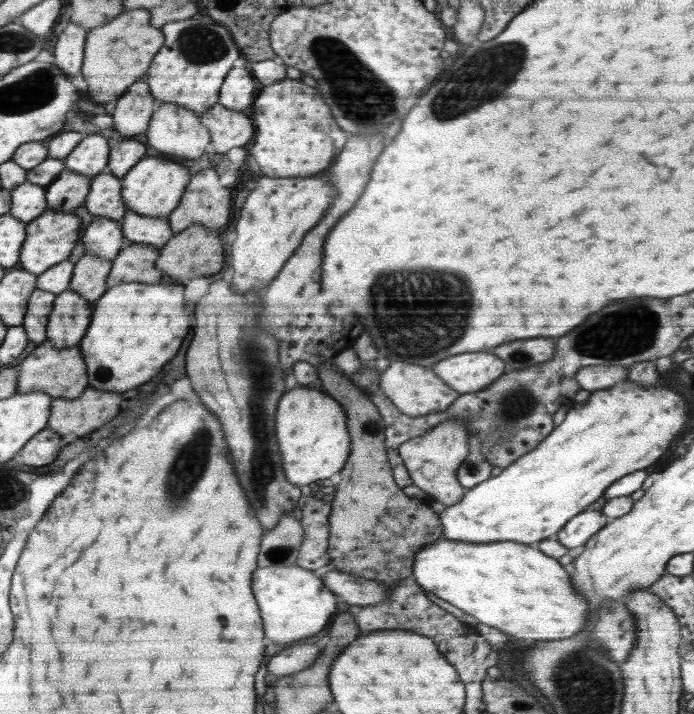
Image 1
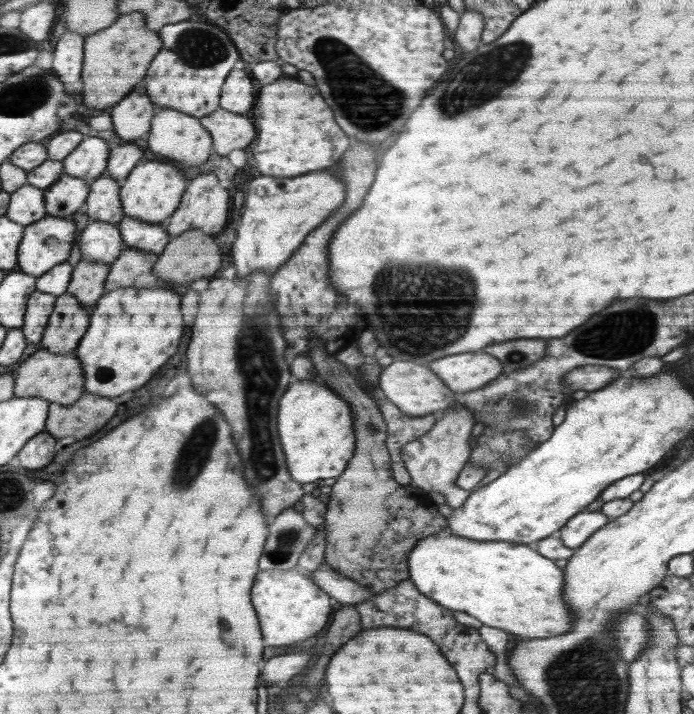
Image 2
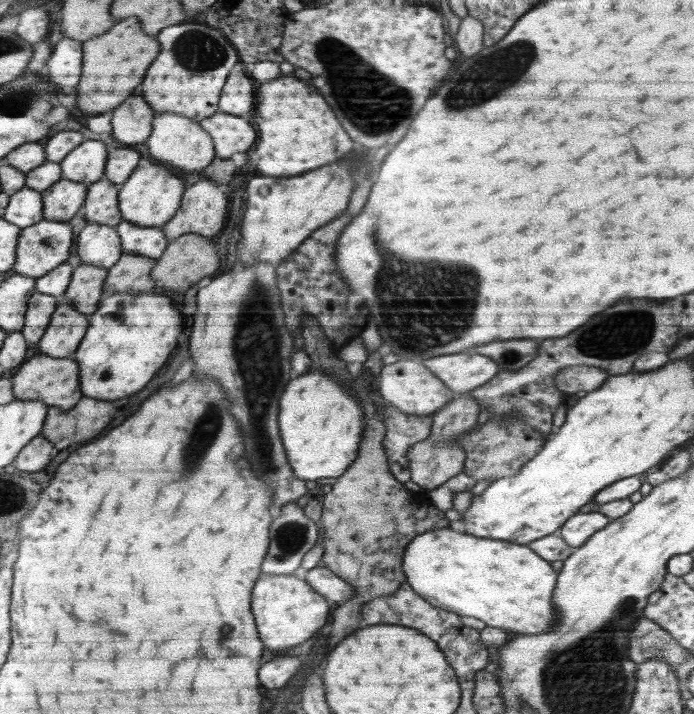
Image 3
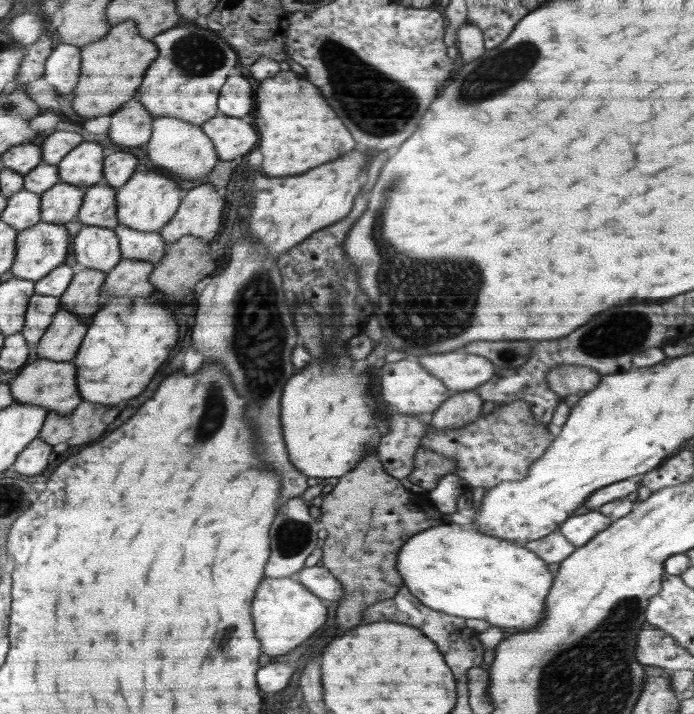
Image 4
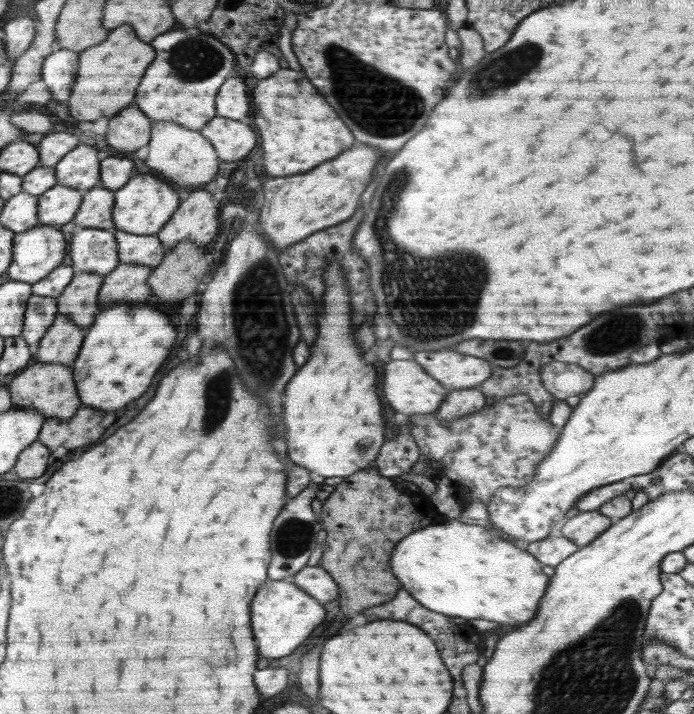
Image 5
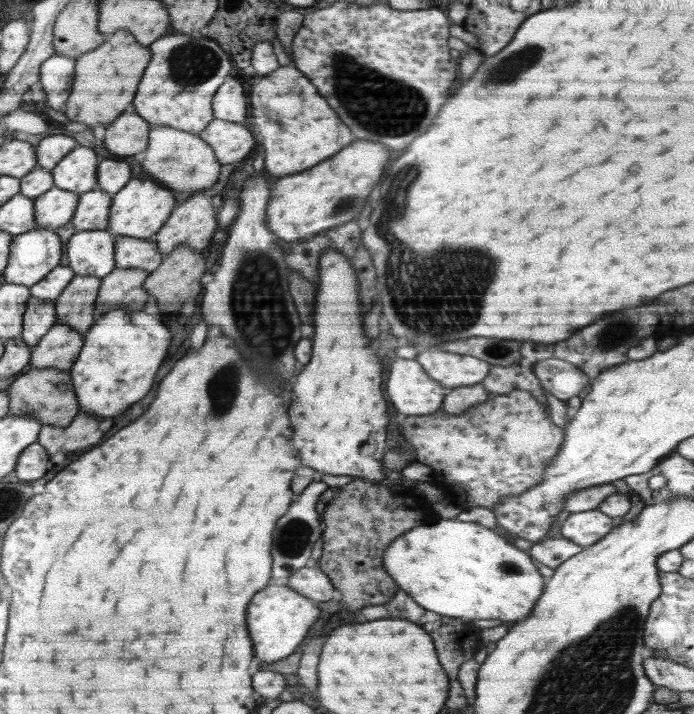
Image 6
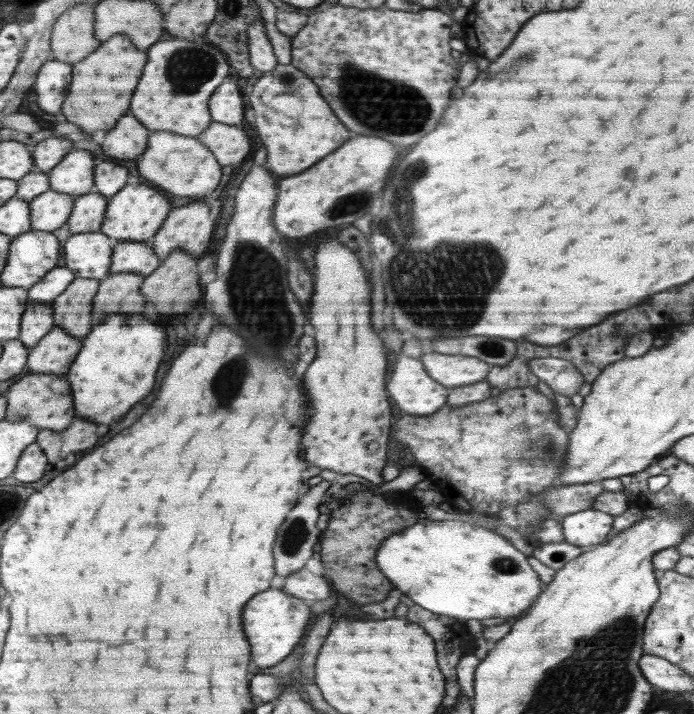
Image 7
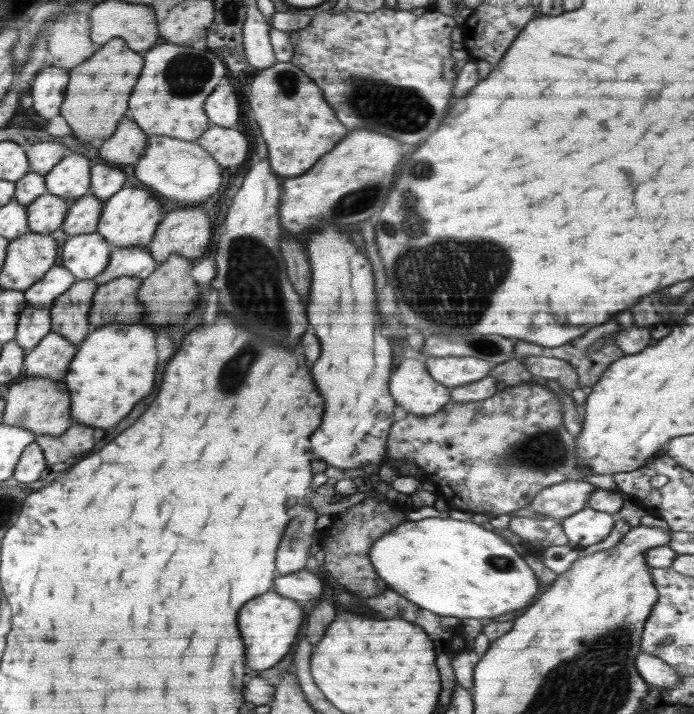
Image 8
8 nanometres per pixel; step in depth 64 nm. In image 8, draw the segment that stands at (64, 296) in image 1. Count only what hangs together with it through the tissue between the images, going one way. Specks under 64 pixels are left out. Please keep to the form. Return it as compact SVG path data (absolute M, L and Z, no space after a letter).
M51 331L29 353L25 353L23 370L26 377L42 377L62 383L77 348L61 334Z

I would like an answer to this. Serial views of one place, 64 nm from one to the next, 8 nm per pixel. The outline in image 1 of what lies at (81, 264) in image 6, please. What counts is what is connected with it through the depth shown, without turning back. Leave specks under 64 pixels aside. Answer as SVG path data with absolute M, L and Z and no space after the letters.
M95 216L93 221L82 230L85 253L99 258L114 260L114 257L126 246L120 221Z

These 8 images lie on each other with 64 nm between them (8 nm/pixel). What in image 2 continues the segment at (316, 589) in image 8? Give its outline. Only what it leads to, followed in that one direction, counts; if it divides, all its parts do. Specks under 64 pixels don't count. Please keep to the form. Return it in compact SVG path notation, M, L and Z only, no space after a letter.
M331 568L328 570L316 570L311 574L311 579L331 598L343 605L355 605L366 602L376 595L369 586L360 586L354 580L342 576Z

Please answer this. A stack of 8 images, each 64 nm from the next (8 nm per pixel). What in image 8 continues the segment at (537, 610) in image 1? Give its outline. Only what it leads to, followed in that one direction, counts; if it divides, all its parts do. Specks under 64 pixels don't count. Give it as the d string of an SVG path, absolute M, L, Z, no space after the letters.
M450 517L408 520L374 541L368 555L374 570L390 589L420 608L440 616L493 618L526 609L543 590L524 555L518 554L510 543L495 534L491 526L478 525L470 520L460 521Z

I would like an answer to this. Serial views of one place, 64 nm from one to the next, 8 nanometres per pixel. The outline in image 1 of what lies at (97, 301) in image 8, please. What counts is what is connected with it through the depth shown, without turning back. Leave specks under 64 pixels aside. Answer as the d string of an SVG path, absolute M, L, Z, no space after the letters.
M126 244L112 260L112 268L106 279L107 288L118 286L124 282L134 282L136 278L155 266L159 250L149 244Z

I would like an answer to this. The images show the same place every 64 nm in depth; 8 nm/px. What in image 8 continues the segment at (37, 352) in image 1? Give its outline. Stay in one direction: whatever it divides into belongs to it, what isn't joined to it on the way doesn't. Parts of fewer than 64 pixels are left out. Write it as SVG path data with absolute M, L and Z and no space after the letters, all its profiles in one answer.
M28 377L22 382L10 386L4 401L5 410L2 423L27 428L36 437L39 434L61 436L74 424L70 418L70 406L72 406L70 393L63 382L42 377Z

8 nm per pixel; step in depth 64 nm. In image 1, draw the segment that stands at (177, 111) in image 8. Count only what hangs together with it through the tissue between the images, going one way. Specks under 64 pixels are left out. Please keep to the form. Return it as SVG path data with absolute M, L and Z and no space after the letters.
M206 15L175 20L160 29L164 34L164 43L146 72L145 81L150 86L150 94L157 102L183 105L198 116L208 112L218 103L222 83L232 70L234 60L240 58L230 33Z

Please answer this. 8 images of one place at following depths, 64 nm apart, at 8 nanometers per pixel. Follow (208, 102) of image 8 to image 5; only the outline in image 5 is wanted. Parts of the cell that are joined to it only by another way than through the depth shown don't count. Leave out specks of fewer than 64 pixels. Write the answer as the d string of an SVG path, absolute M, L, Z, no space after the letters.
M227 78L215 98L216 114L223 118L243 121L250 112L251 98L244 80Z

